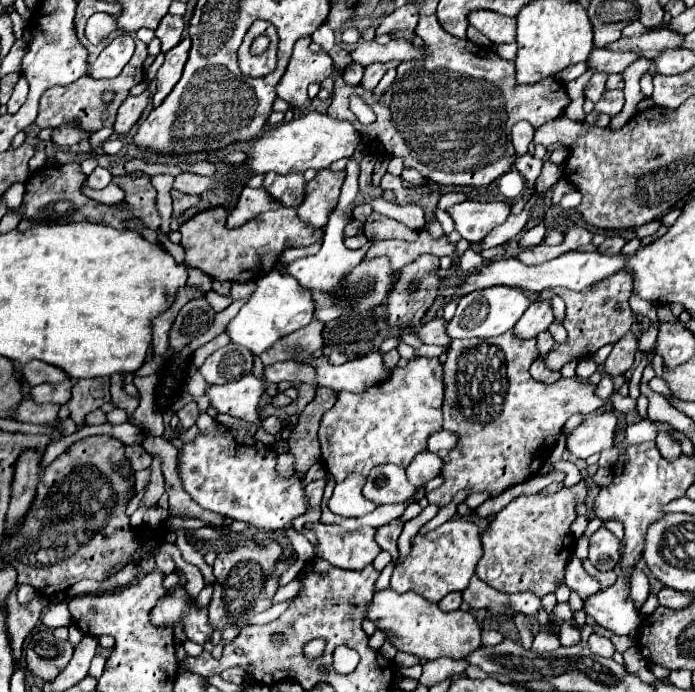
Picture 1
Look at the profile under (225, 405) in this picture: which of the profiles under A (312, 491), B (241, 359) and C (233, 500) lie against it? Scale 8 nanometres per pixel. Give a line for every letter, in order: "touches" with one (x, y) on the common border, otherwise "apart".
A: apart
B: touches (231, 381)
C: touches (262, 442)

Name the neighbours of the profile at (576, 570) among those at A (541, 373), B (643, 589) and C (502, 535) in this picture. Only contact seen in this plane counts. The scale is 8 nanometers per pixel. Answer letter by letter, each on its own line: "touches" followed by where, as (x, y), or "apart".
A: apart
B: apart
C: touches (565, 565)

